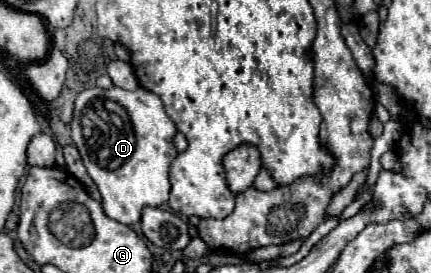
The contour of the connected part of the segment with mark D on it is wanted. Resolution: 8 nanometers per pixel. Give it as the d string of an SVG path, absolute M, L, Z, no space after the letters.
M87 88L77 94L73 120L71 120L71 138L83 158L83 164L97 184L101 192L101 206L105 214L121 224L133 224L141 220L141 212L145 206L157 208L169 200L169 164L177 156L177 150L173 146L173 138L177 134L175 124L169 120L169 116L163 110L163 104L157 94L137 88L137 90L123 90L123 88Z

